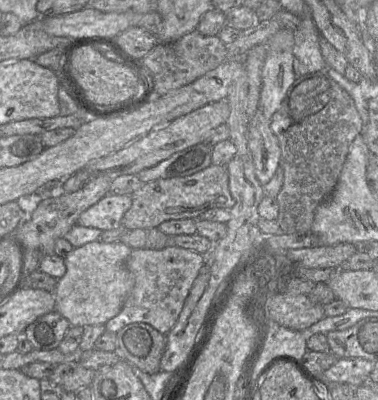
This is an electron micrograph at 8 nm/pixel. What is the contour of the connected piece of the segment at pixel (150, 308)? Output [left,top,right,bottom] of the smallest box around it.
[104,247,204,334]

